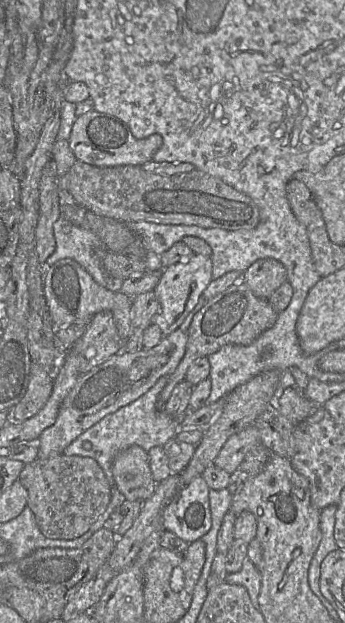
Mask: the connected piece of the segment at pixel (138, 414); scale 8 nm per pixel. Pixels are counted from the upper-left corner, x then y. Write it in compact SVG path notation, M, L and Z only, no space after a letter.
M162 376L156 384L143 396L118 411L105 416L78 436L68 447L65 455L77 455L93 458L106 474L110 484L114 484L112 465L116 456L130 446L137 445L145 451L155 447L164 447L172 439L176 439L180 431L180 421L170 417L165 411L157 408L161 391L168 383L168 376Z

